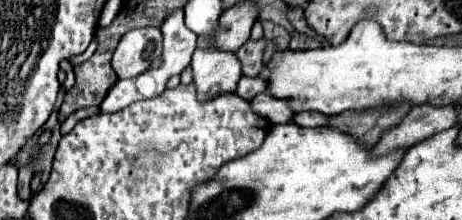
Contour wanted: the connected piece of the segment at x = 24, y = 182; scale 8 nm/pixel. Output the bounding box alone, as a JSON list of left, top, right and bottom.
[18,165,32,201]

